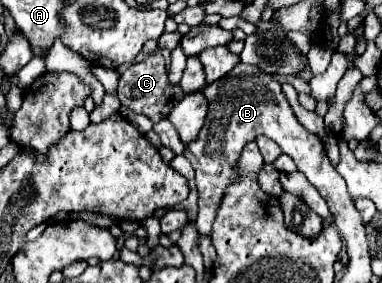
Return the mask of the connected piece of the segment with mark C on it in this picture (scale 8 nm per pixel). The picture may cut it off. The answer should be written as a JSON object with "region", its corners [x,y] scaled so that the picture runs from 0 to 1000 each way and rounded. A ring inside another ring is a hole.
{"region":[[[398,187],[393,201],[372,208],[366,223],[335,230],[325,244],[325,258],[314,265],[314,293],[309,293],[309,350],[325,378],[372,399],[382,413],[393,413],[403,435],[419,435],[424,420],[440,413],[440,399],[466,371],[466,357],[476,357],[482,322],[466,300],[450,300],[440,279],[440,251],[429,230],[429,208],[419,208],[414,187]]]}

